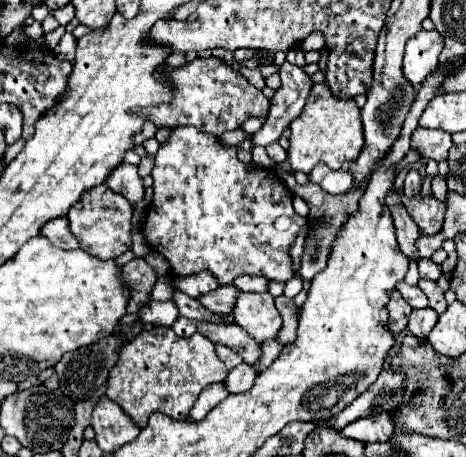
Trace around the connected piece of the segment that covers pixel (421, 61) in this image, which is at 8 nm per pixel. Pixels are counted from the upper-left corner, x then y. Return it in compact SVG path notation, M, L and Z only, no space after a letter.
M421 30L417 36L409 38L403 58L403 74L413 86L419 86L425 76L437 68L443 46L443 36L435 30Z

